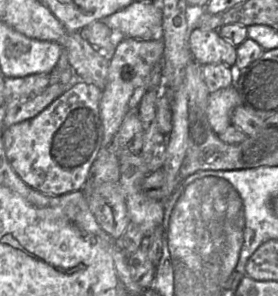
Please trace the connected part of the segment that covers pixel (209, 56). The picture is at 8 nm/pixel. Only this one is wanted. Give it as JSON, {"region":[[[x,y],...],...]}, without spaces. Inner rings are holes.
{"region":[[[194,29],[189,35],[189,48],[201,66],[225,64],[232,67],[237,58],[237,48],[222,38],[218,30]]]}

